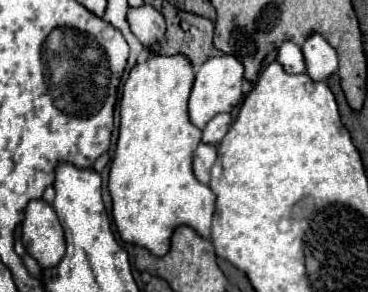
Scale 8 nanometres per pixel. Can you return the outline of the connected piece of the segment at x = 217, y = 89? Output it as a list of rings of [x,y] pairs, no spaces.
[[[229,54],[217,56],[213,60],[207,60],[203,67],[196,71],[193,92],[189,98],[189,118],[197,128],[205,128],[205,124],[221,114],[221,112],[231,112],[239,100],[243,98],[241,84],[243,84],[243,64]]]

